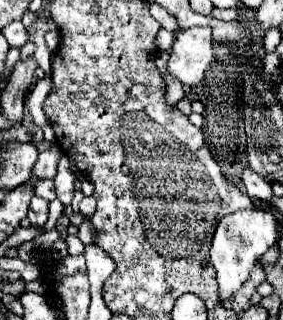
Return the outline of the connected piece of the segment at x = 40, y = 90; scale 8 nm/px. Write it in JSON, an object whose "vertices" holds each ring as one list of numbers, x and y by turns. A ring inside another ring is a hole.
{"vertices":[[43,77,43,79,37,79,31,89,29,89,29,95,27,95,27,109,33,117,33,123,35,125,43,127,47,125,47,115,43,113,43,101,45,101,45,95,49,95,49,87,51,87,51,79]]}

